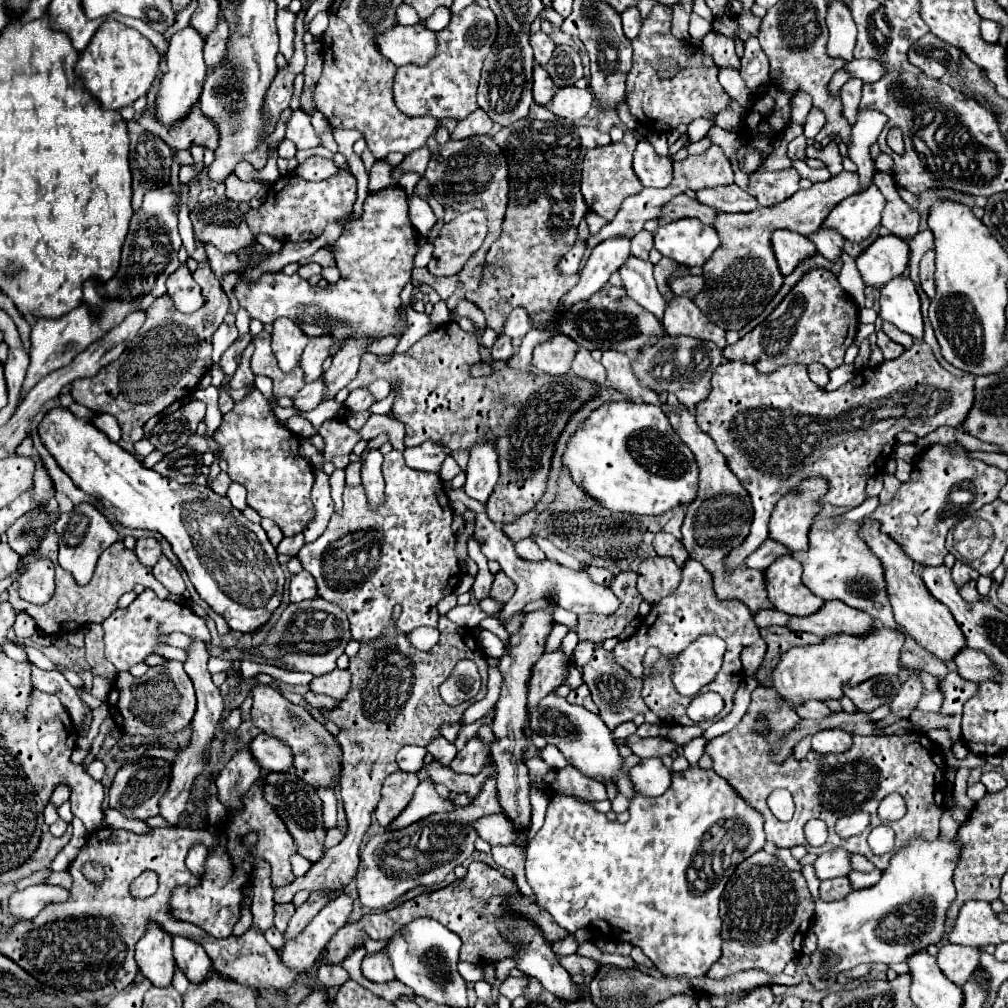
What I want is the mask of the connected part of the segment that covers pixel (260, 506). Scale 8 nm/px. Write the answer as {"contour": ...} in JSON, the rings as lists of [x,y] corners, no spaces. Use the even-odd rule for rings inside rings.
{"contour":[[[258,388],[246,394],[240,402],[234,402],[234,408],[222,416],[222,424],[210,436],[192,434],[188,440],[188,448],[196,452],[214,452],[220,460],[228,462],[228,476],[234,482],[240,482],[248,490],[248,506],[254,508],[262,518],[272,518],[284,536],[294,536],[304,530],[304,526],[312,520],[314,508],[310,500],[310,490],[314,484],[314,470],[312,466],[300,456],[300,436],[280,424],[274,412],[268,410],[268,404]]]}

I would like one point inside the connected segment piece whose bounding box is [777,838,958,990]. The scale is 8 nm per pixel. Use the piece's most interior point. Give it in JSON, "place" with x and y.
{"place":[904,912]}

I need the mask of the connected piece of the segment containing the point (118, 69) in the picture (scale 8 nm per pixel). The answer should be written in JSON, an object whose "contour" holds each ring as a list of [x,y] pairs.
{"contour":[[[106,20],[92,36],[92,42],[88,42],[88,50],[80,54],[76,72],[84,78],[84,86],[98,98],[102,108],[120,110],[148,92],[158,74],[158,66],[160,54],[146,36],[116,20]]]}

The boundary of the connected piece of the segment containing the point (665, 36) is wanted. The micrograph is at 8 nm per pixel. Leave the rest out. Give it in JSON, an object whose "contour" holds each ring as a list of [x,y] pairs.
{"contour":[[[654,6],[642,22],[638,38],[632,40],[634,64],[626,80],[626,98],[632,116],[650,130],[672,130],[694,118],[710,118],[726,108],[728,94],[718,84],[718,68],[698,46],[686,44],[670,34],[672,10]]]}

